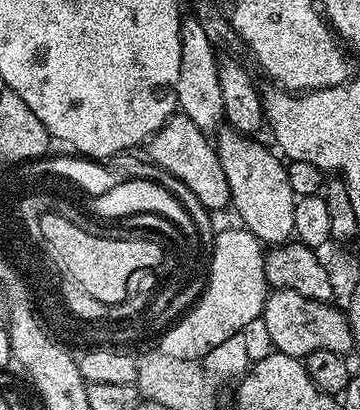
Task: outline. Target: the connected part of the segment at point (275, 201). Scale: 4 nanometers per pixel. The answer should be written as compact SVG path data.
M222 127L216 133L216 148L220 167L228 175L230 205L238 212L244 228L263 246L285 245L294 237L295 195L288 183L288 171L277 152L265 149L253 136L237 129Z

